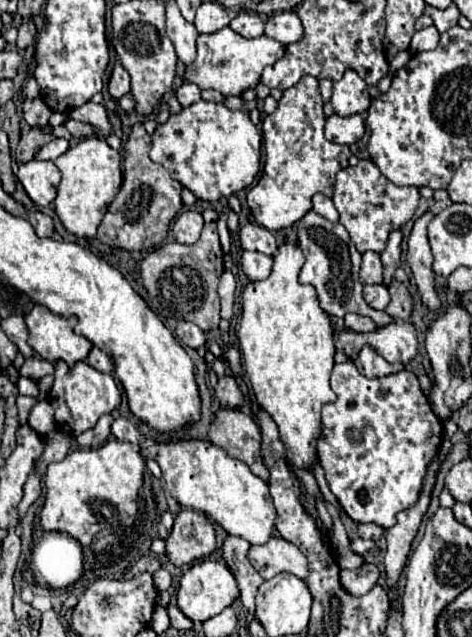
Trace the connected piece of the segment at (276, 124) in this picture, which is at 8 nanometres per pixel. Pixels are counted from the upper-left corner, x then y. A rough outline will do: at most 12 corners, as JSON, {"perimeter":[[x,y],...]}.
{"perimeter":[[305,76],[263,120],[265,164],[247,192],[257,224],[299,222],[333,194],[349,146],[323,136]]}

